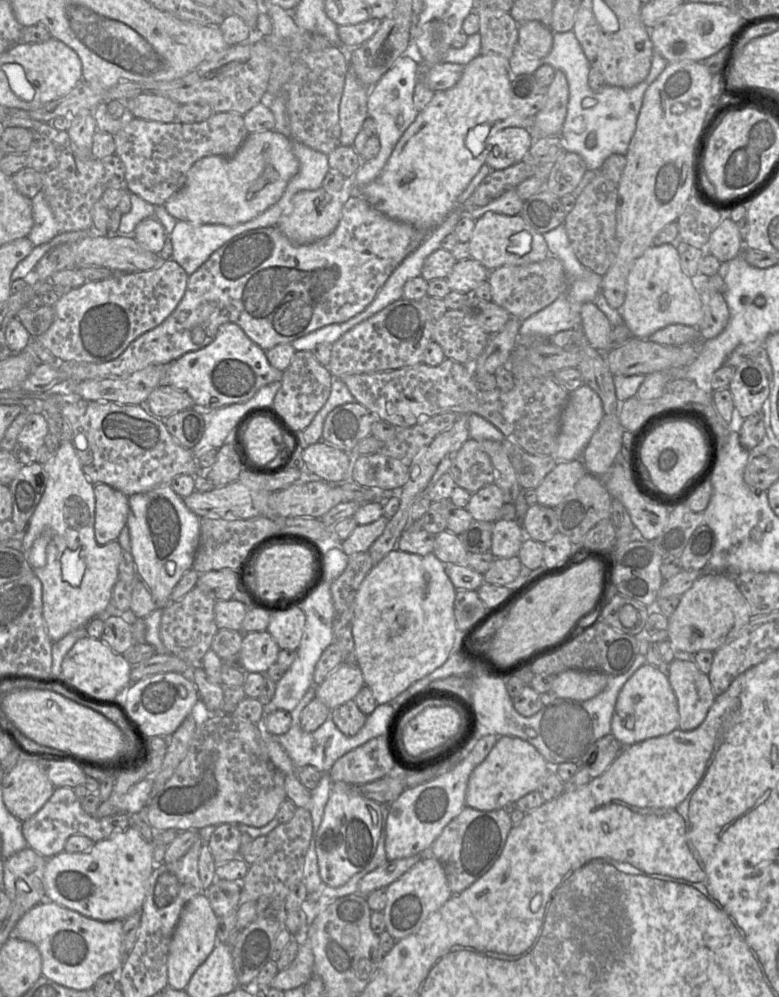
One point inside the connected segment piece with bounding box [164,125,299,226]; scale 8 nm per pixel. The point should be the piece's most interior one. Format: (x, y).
(228, 190)

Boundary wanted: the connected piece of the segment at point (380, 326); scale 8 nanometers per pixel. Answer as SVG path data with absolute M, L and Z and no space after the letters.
M401 298L356 325L334 342L326 368L334 378L342 379L347 375L383 372L421 364L425 348L432 342L434 322L423 302Z

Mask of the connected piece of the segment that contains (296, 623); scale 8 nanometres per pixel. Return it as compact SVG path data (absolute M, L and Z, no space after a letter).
M300 607L286 611L271 612L266 631L277 642L280 649L296 650L303 634L306 616Z

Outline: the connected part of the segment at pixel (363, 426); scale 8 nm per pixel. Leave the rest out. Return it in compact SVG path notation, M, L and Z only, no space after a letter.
M356 401L337 406L325 419L322 441L348 452L371 434L372 424L377 420L371 411Z

